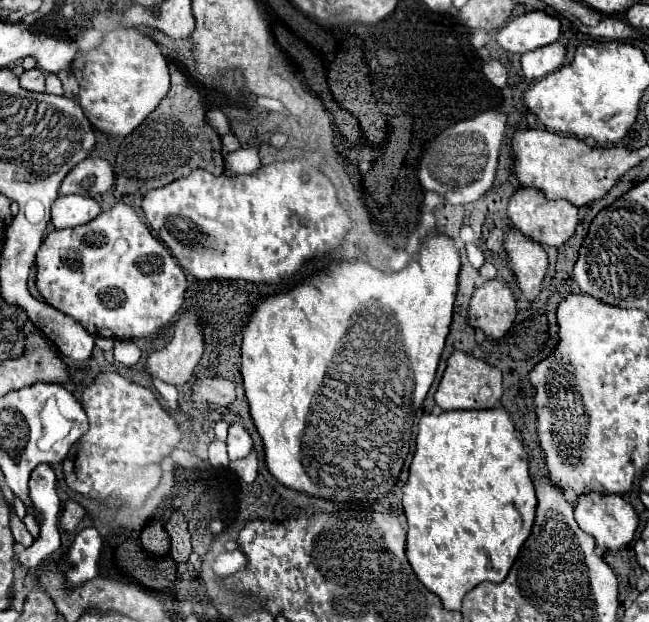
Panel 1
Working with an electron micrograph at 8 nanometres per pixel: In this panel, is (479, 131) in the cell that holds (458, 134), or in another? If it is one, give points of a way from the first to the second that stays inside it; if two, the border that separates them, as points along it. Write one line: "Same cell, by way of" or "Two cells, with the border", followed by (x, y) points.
Same cell, by way of (468, 127)

